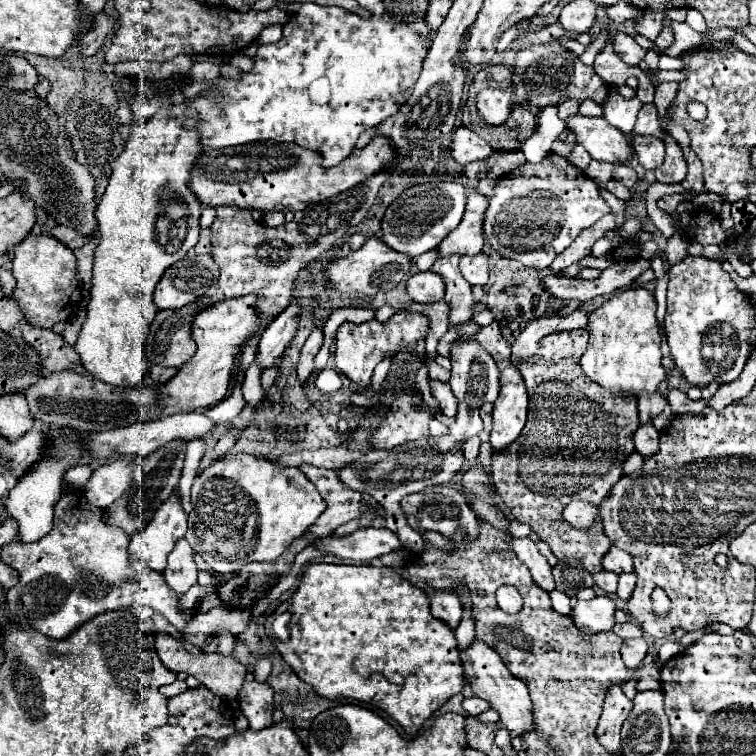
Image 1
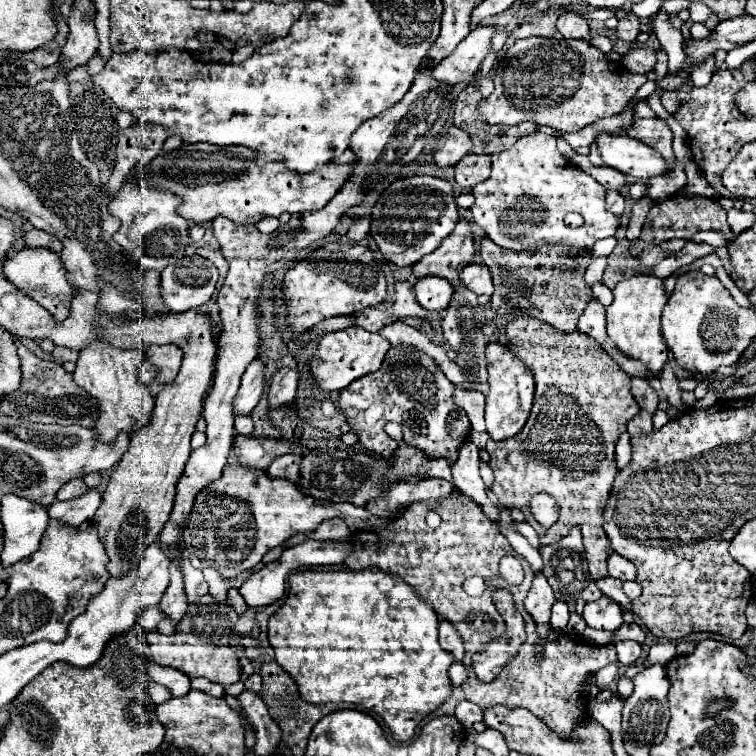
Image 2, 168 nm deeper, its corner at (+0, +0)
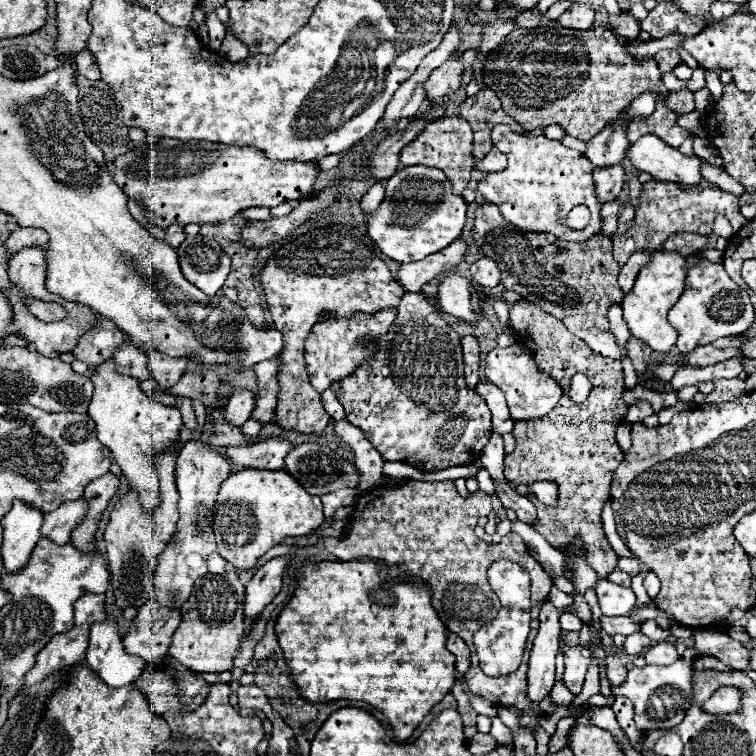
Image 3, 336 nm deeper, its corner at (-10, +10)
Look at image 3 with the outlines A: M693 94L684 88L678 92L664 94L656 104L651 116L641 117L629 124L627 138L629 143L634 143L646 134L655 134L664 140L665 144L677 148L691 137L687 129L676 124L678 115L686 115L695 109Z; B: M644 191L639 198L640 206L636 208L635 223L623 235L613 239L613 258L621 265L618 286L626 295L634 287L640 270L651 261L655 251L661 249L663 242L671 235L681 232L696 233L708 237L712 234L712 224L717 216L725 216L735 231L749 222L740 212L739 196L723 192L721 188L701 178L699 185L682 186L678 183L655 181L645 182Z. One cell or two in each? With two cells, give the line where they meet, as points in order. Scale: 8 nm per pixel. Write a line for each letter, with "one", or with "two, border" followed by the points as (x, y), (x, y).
A: two, border (662, 97), (662, 100), (677, 115)
B: two, border (654, 251), (647, 248), (637, 250), (621, 265)

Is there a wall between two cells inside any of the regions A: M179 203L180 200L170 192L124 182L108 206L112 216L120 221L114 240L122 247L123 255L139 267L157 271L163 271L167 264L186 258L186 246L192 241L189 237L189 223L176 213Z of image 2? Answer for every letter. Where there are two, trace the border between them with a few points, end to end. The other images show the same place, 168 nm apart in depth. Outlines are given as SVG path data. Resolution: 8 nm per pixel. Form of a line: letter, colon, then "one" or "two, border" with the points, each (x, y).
A: one

